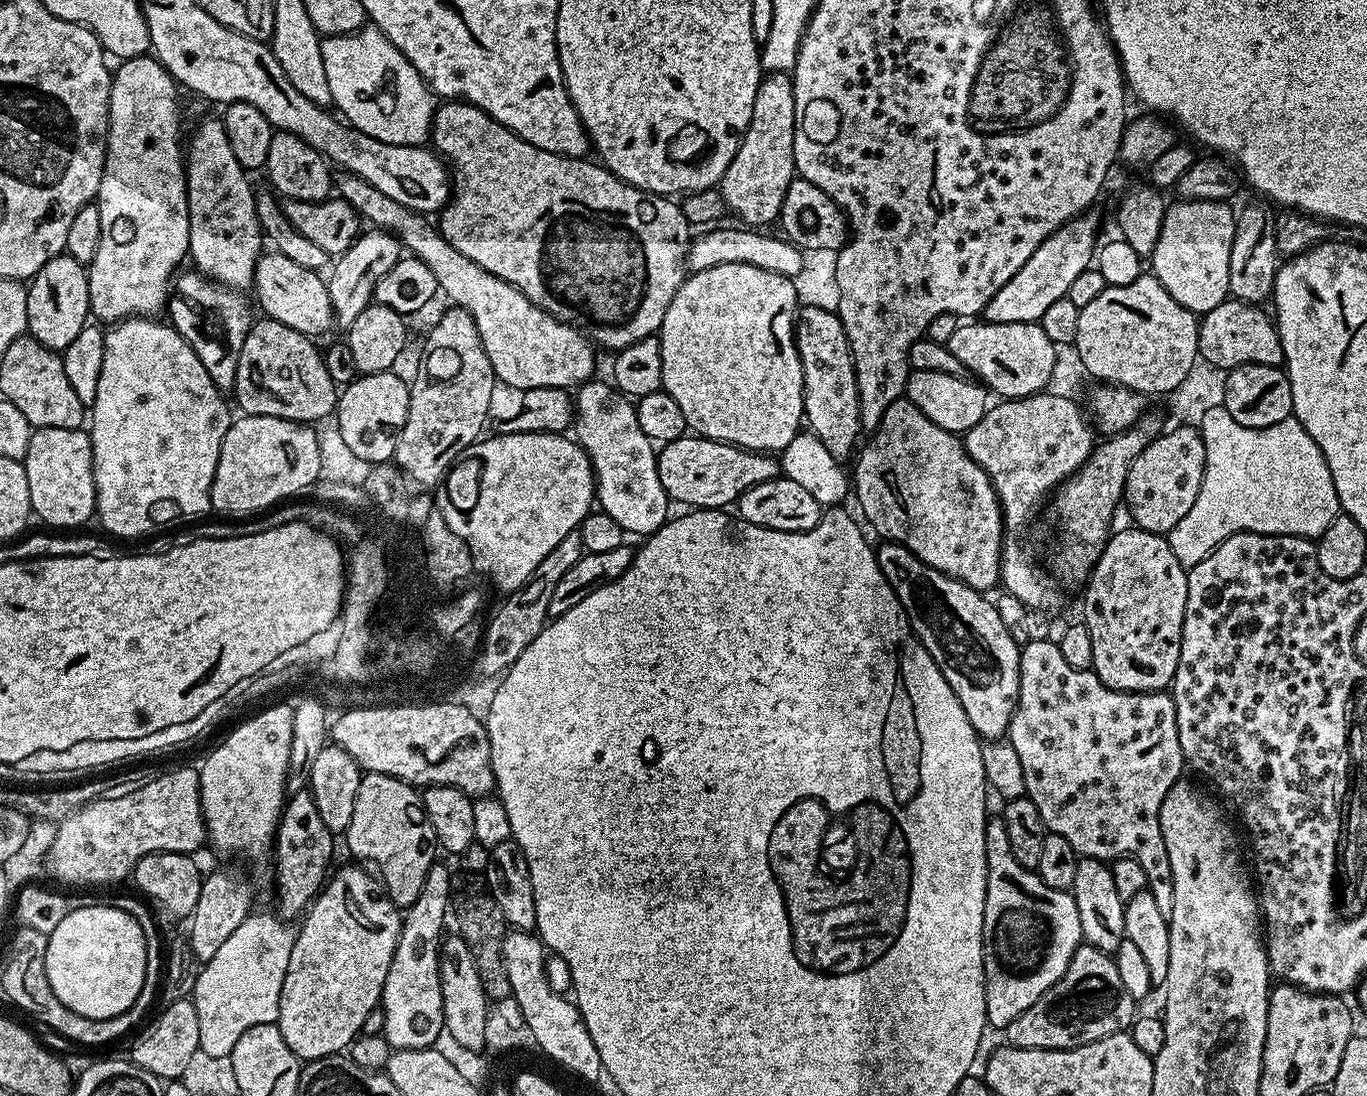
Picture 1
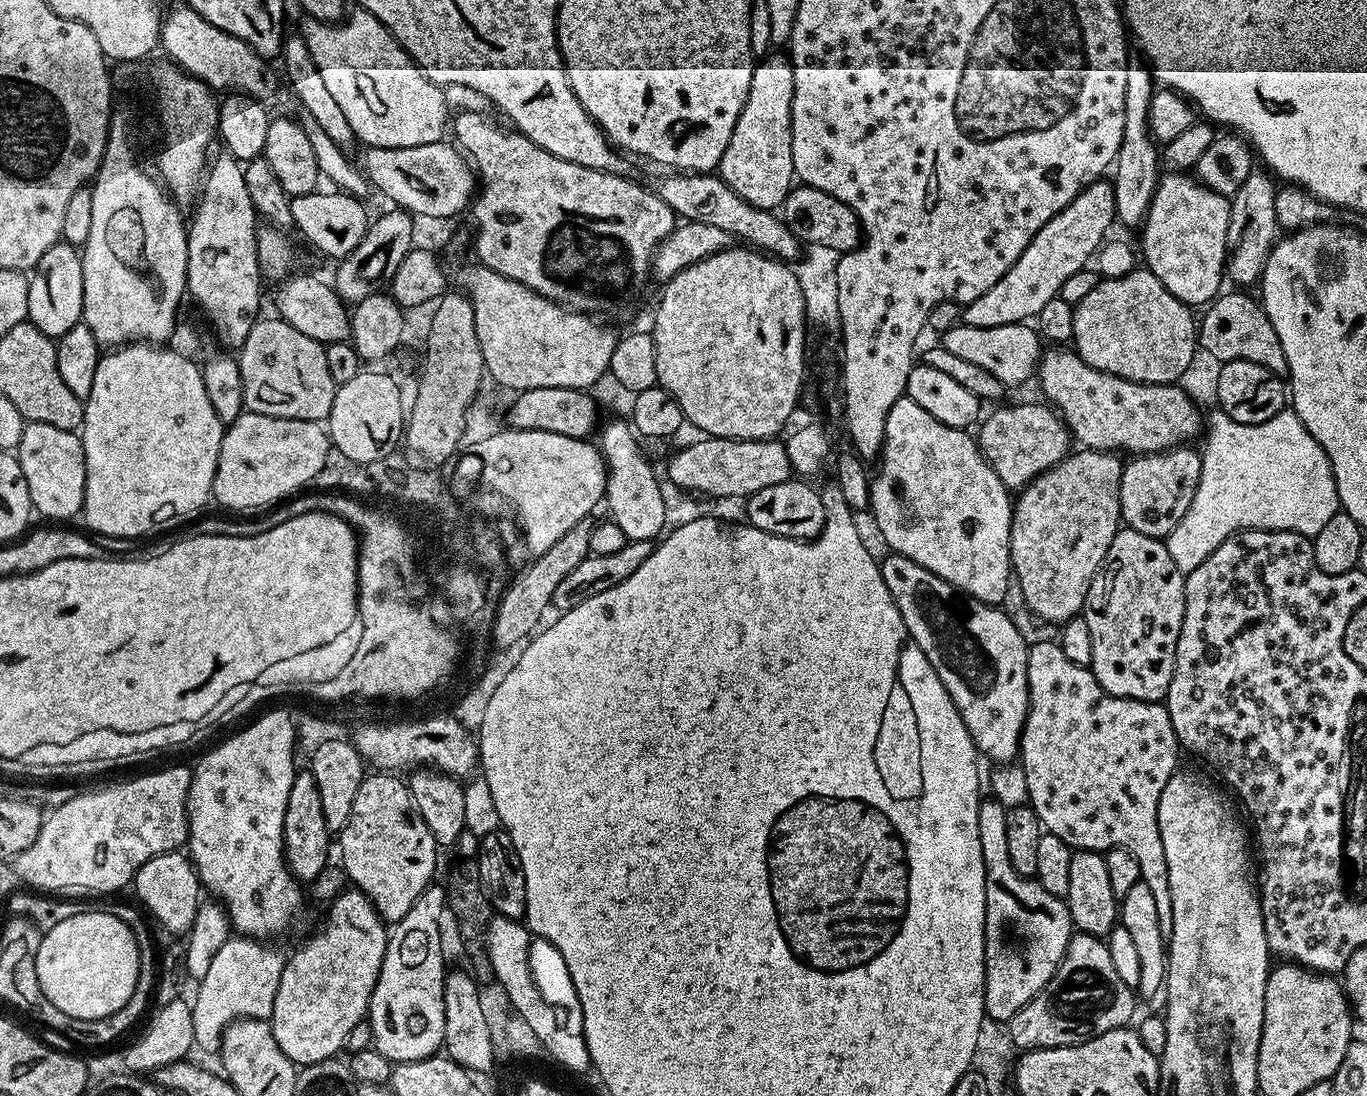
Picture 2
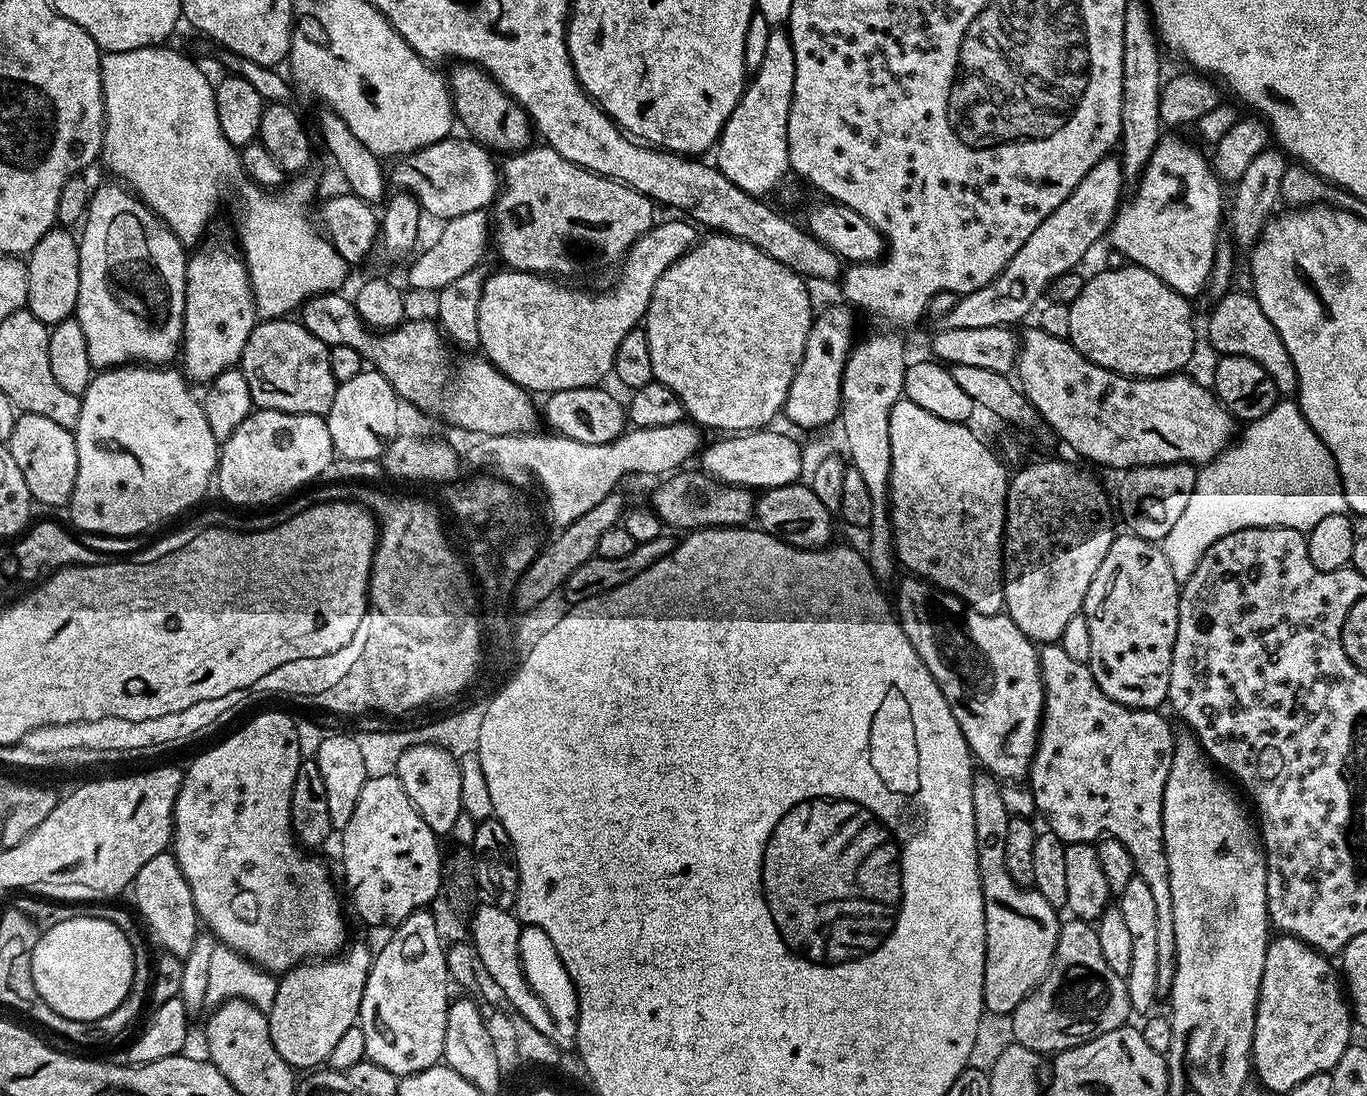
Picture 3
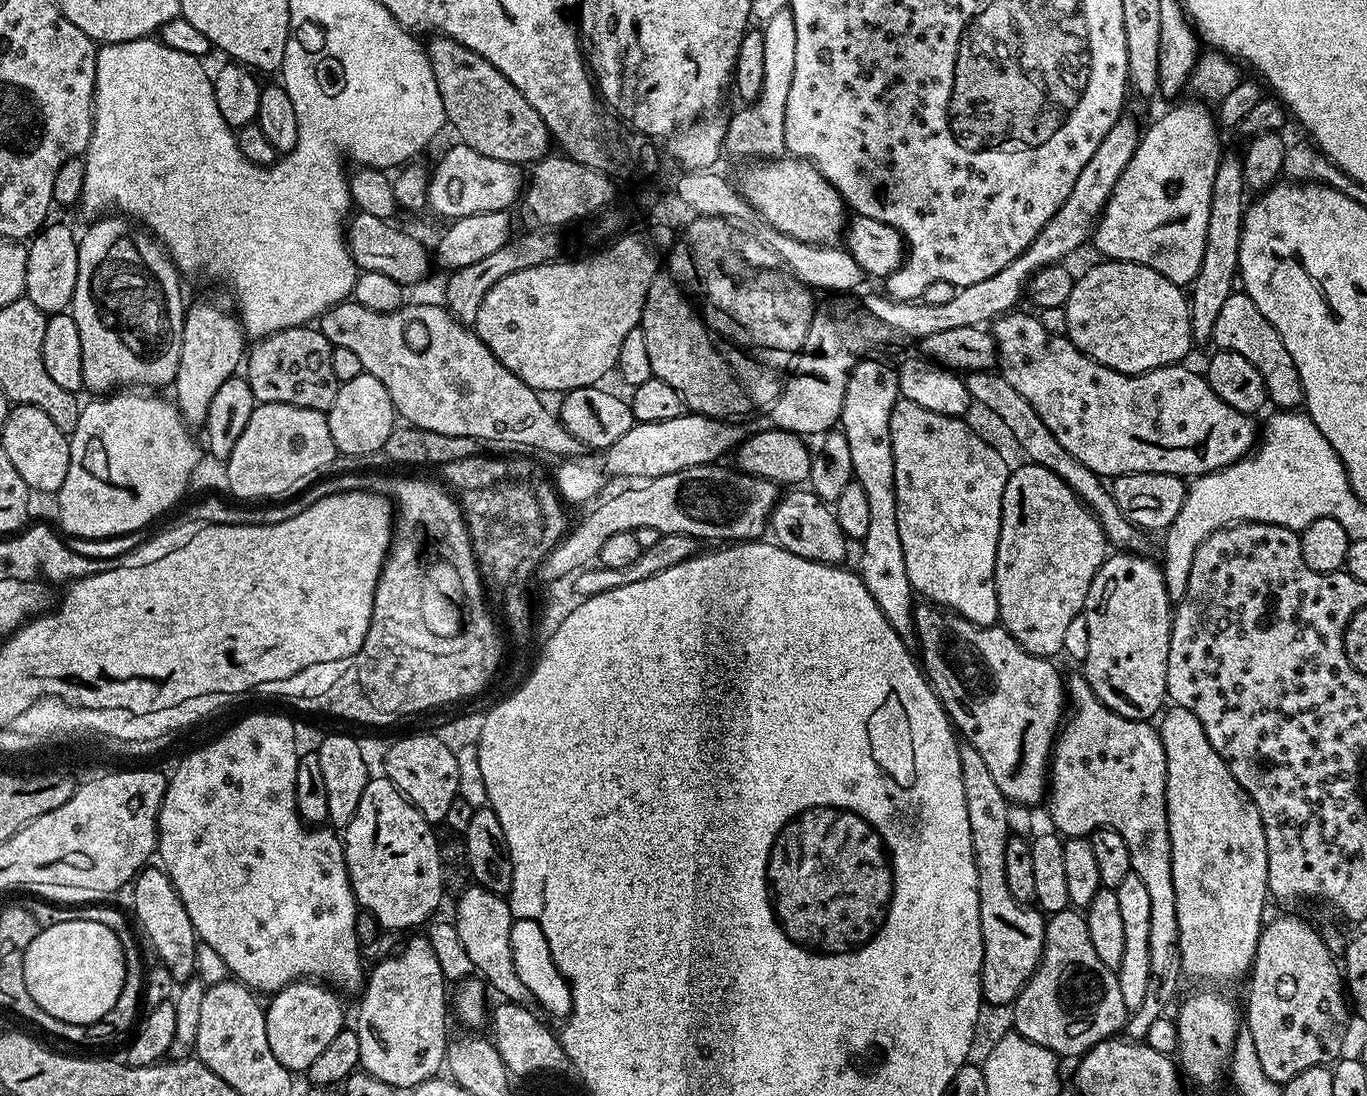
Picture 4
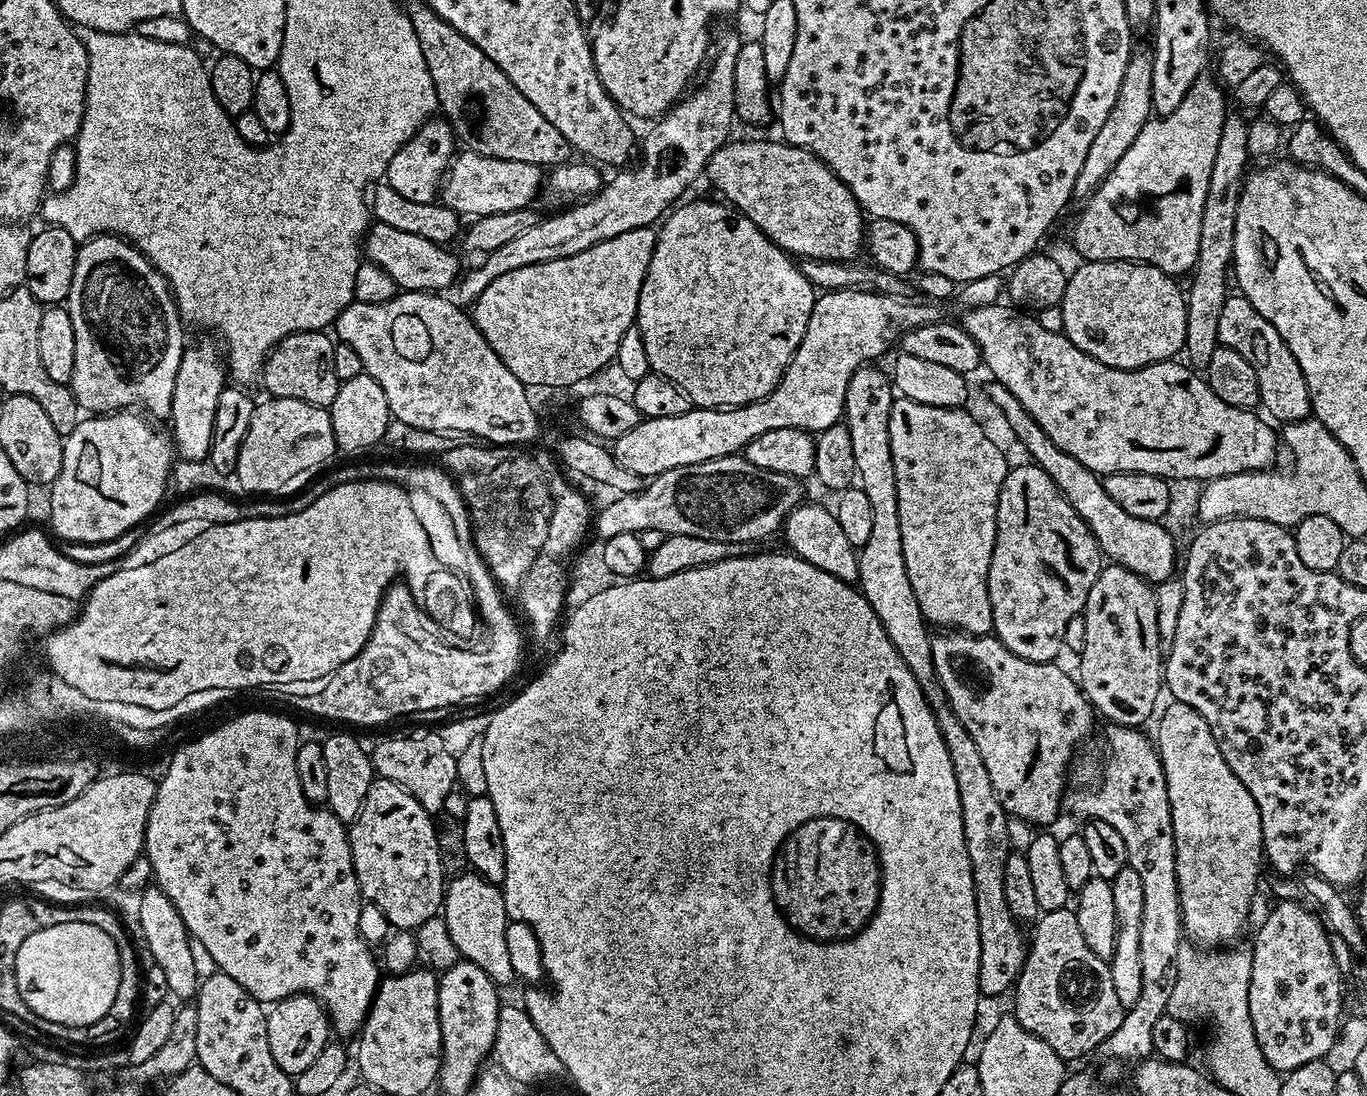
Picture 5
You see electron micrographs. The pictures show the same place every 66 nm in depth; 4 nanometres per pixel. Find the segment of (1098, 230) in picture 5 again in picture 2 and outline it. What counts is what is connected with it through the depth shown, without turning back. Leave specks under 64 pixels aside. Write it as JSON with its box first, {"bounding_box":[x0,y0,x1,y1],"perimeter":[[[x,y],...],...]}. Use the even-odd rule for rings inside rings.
{"bounding_box":[1140,171,1231,306],"perimeter":[[[1183,171],[1159,177],[1152,204],[1142,223],[1144,233],[1140,244],[1148,259],[1147,271],[1153,272],[1158,282],[1183,304],[1207,306],[1221,295],[1220,283],[1226,280],[1226,234],[1231,205],[1229,197],[1216,193]]]}

